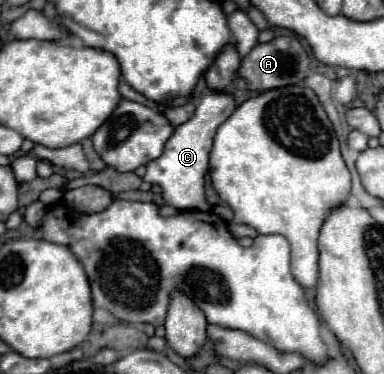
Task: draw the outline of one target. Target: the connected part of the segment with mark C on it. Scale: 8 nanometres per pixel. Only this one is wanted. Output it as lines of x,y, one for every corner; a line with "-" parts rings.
208,89
206,95
196,99
196,111
192,119
188,119
184,125
178,125
174,135
168,139
164,153
146,165
144,181
160,185
162,197
166,199
168,205
178,207
182,211
210,209
210,205
204,199
204,175
208,171
208,155
212,149
216,129
234,113
234,109
236,99
232,93

